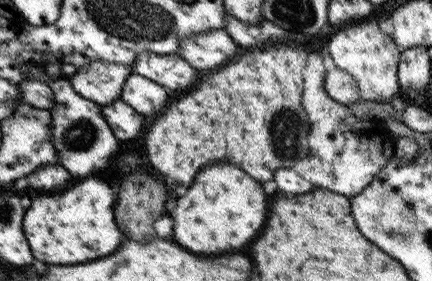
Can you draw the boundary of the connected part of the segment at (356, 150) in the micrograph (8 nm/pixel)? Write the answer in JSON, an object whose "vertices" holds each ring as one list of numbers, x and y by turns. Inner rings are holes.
{"vertices":[[309,51,305,54,300,102,309,120,309,153,291,169,315,187,354,197,394,157,394,138,388,136,384,122,354,117,346,106,327,95,324,90,326,71,323,65,323,57,319,53]]}

